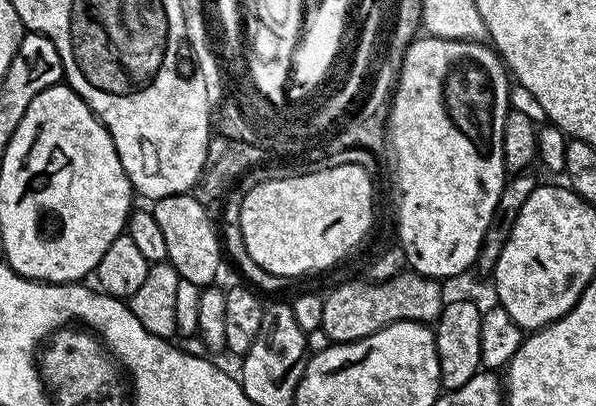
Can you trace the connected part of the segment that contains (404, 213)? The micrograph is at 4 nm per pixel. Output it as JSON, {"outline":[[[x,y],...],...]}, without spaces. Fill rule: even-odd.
{"outline":[[[427,35],[414,39],[404,53],[403,62],[397,72],[397,82],[393,87],[395,96],[392,97],[391,103],[389,102],[389,147],[395,150],[395,171],[399,174],[399,191],[403,194],[399,199],[399,239],[397,243],[403,248],[407,258],[407,267],[416,275],[446,281],[476,266],[483,238],[489,229],[489,221],[493,221],[493,213],[497,209],[497,201],[501,197],[501,189],[505,182],[503,130],[505,129],[505,117],[509,110],[507,79],[509,83],[509,72],[504,67],[502,59],[483,41],[438,39],[436,35]]]}

